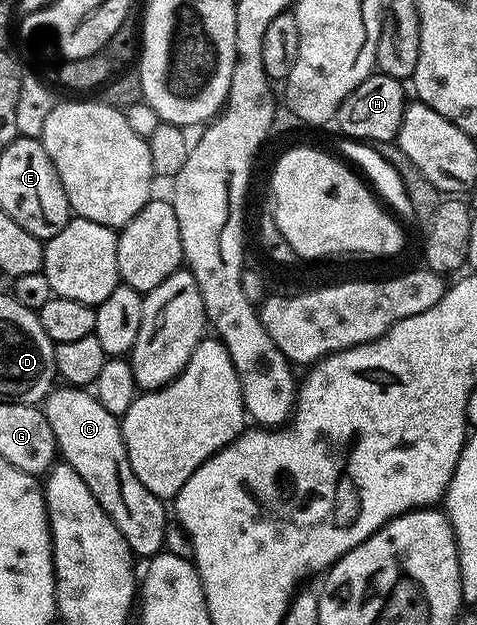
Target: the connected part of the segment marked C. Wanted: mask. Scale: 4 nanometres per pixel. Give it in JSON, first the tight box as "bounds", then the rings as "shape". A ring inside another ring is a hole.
{"bounds":[41,386,169,559],"shape":[[[78,386],[54,388],[44,398],[41,408],[53,430],[62,460],[85,480],[85,485],[93,492],[105,515],[113,519],[117,531],[121,531],[125,543],[129,543],[132,554],[139,559],[150,559],[156,553],[164,552],[169,509],[163,506],[166,505],[164,498],[153,495],[153,491],[149,491],[145,483],[134,475],[120,420],[106,411],[94,394]]]}

